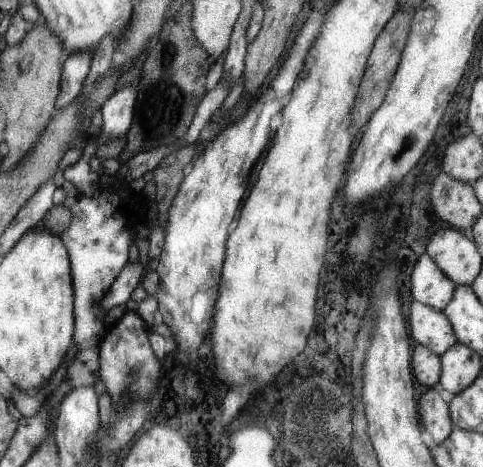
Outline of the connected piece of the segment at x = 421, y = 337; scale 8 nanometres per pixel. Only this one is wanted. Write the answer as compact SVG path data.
M413 301L409 317L412 338L418 344L430 347L437 355L446 353L458 341L447 315L435 307Z

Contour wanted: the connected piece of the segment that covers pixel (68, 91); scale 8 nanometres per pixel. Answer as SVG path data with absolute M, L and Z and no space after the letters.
M71 54L68 55L63 65L63 80L60 86L58 100L55 110L62 110L72 100L81 94L84 81L90 72L93 54Z

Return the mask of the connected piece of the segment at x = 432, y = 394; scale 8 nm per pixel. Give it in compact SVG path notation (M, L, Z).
M428 388L420 398L420 418L436 444L442 444L452 433L451 410L436 388Z

